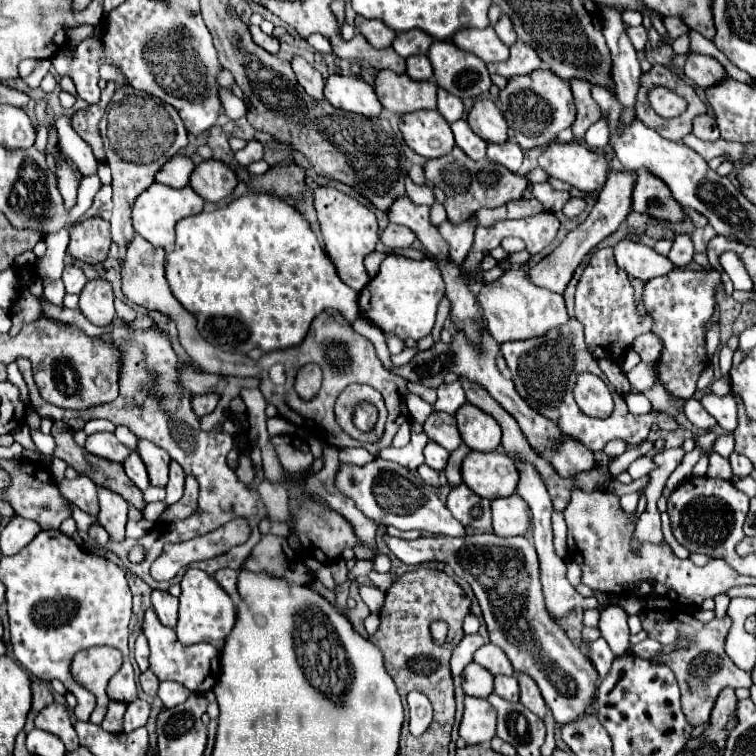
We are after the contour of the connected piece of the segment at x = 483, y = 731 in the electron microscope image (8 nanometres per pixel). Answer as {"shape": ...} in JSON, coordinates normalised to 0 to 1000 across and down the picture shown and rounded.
{"shape":[[[615,922],[615,943],[607,959],[607,972],[618,983],[644,983],[655,975],[655,938],[644,925]]]}

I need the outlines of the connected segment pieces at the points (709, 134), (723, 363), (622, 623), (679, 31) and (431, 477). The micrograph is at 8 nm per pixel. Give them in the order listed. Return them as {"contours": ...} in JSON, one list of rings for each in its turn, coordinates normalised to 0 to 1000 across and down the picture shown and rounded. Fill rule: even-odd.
{"contours":[[[[930,149],[917,157],[917,179],[930,184],[930,187],[948,187],[951,184],[951,171],[948,163],[940,152]]],[[[956,459],[951,470],[951,484],[954,496],[956,499],[964,499],[964,488],[967,488],[967,472],[970,472],[970,464],[964,459]]],[[[806,800],[795,808],[792,819],[795,843],[806,851],[813,866],[835,864],[832,856],[832,829],[829,829],[829,811],[819,800]]],[[[880,22],[880,25],[877,25],[877,30],[880,30],[882,44],[885,44],[885,49],[888,49],[888,52],[896,52],[896,49],[901,49],[903,44],[909,44],[909,41],[911,41],[911,36],[909,36],[898,22]]],[[[557,615],[554,620],[554,628],[560,631],[560,636],[565,639],[565,642],[573,642],[573,644],[586,644],[589,639],[591,639],[591,634],[589,634],[589,628],[586,628],[586,623],[575,623],[575,620],[570,620],[567,615]]]]}

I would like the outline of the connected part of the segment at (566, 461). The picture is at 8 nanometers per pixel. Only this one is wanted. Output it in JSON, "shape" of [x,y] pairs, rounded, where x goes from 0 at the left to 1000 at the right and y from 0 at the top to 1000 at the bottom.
{"shape":[[[745,578],[745,583],[729,594],[729,615],[737,626],[742,626],[745,634],[755,636],[761,636],[766,626],[790,618],[787,599],[774,594],[774,589],[769,589],[758,578]]]}

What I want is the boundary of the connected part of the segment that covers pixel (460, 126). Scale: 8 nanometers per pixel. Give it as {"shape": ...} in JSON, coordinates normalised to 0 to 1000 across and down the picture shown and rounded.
{"shape":[[[610,157],[610,160],[602,160],[602,163],[597,165],[597,171],[599,171],[599,176],[602,176],[602,189],[604,189],[604,194],[610,194],[618,208],[623,208],[623,210],[628,210],[628,213],[642,210],[642,194],[644,194],[644,189],[642,189],[634,179],[628,179],[628,176],[623,173],[623,168],[618,165],[618,160],[612,160],[612,157]]]}

